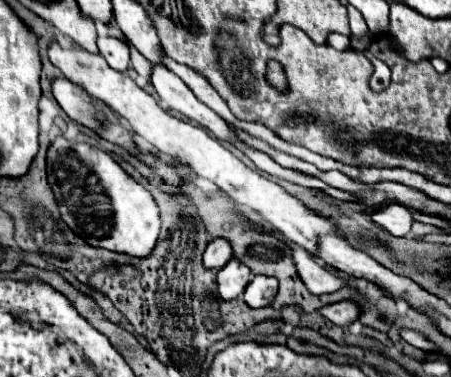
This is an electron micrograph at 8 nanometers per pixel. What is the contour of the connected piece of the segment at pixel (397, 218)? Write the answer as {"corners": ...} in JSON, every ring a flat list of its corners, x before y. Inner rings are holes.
{"corners":[[386,207,370,213,370,219,394,237,406,237,412,227,412,213,406,207]]}

